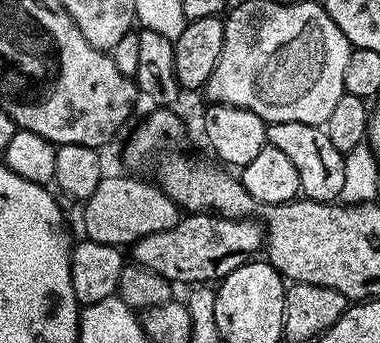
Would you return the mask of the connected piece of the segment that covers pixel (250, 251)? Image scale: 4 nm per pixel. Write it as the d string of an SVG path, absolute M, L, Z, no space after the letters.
M186 214L172 226L172 230L160 230L160 234L148 234L140 238L132 246L133 263L144 266L148 270L156 270L165 280L178 284L190 284L189 286L206 286L213 282L220 282L232 270L236 270L247 260L257 257L264 248L264 228L257 219L239 218L233 220L227 216L215 216L213 214Z

